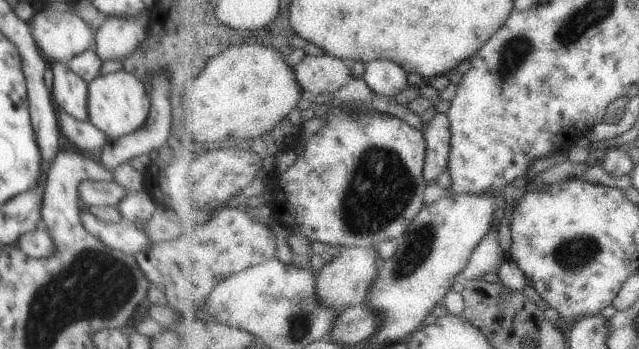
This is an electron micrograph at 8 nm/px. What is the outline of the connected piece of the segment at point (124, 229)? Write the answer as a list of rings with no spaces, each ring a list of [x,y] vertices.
[[[83,208],[82,223],[90,235],[97,237],[106,247],[125,253],[135,259],[135,255],[145,252],[151,247],[151,239],[147,237],[144,229],[125,220],[117,224],[96,219],[89,209]]]

